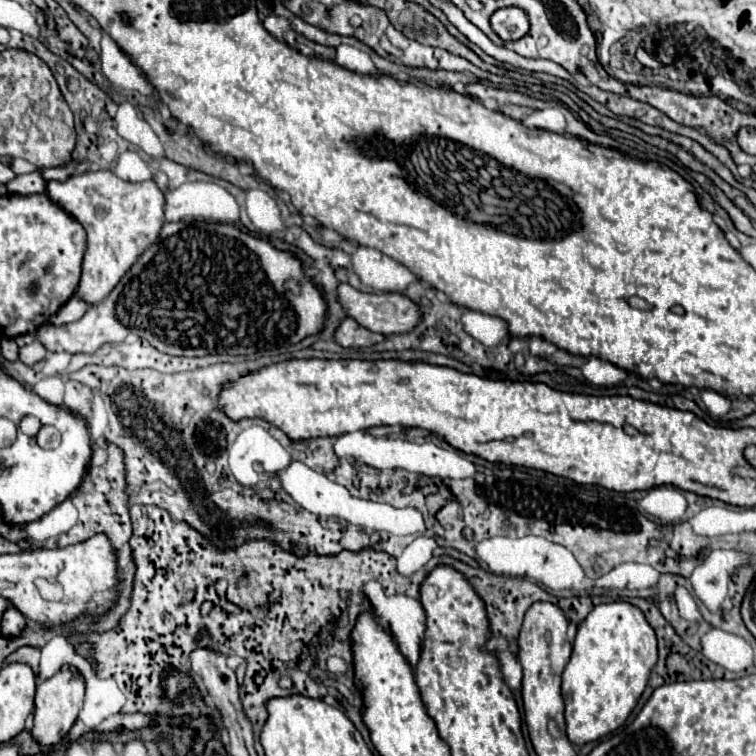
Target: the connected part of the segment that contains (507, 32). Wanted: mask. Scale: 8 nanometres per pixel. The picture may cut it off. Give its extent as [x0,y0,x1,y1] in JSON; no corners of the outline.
[490,7,530,41]

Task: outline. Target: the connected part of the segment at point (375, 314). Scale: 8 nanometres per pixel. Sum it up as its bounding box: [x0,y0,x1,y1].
[338,283,422,335]

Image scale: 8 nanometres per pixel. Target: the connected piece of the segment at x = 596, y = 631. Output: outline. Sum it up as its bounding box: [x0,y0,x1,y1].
[562,601,656,745]

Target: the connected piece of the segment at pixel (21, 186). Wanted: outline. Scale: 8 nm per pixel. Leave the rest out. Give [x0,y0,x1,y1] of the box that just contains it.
[6,169,46,195]

